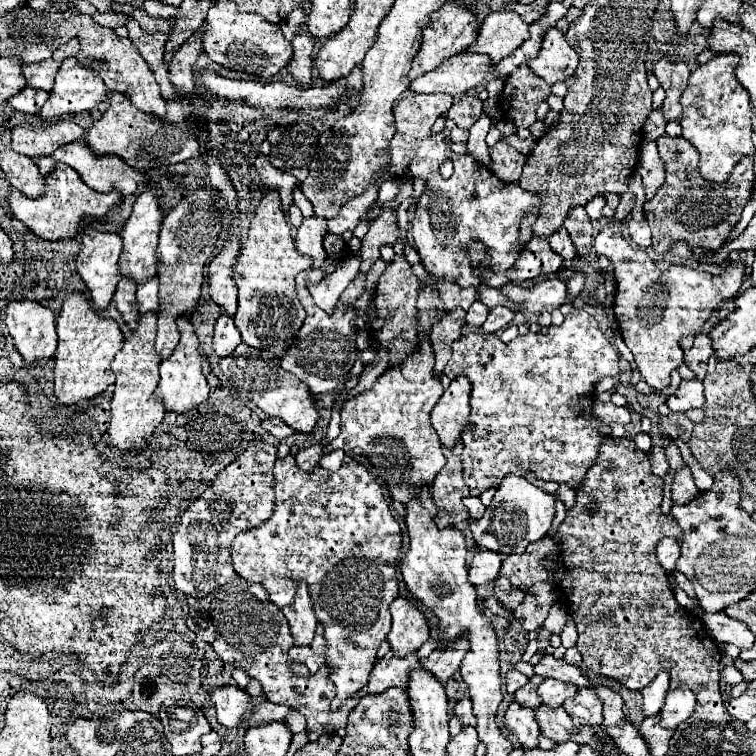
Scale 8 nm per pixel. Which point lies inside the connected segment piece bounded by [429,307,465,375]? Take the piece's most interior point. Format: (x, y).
(444, 332)

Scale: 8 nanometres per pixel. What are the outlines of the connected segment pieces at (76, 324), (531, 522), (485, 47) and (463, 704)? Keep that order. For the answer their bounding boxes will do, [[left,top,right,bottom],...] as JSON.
[[55,293,123,405],[469,475,555,555],[471,11,529,63],[455,699,475,725]]

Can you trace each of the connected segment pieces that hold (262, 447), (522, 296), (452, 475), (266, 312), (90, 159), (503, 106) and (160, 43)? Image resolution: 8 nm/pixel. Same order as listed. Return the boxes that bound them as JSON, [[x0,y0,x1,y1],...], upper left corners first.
[[173,435,419,741],[501,279,569,313],[431,443,469,527],[233,191,313,357],[33,139,147,197],[499,65,551,127],[127,19,169,97]]

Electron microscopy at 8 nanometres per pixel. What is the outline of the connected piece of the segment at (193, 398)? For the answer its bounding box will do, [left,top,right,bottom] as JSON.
[155,315,209,413]

